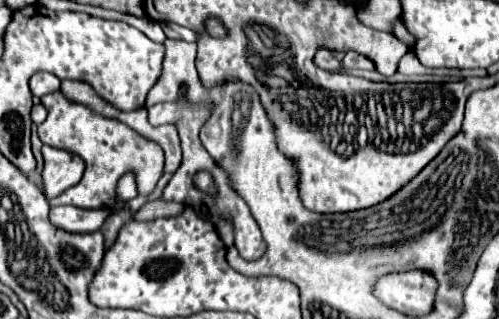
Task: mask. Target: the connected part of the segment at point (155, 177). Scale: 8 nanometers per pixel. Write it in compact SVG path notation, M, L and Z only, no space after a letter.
M57 90L41 98L41 104L47 108L47 120L39 126L39 138L43 144L67 150L75 156L79 156L85 162L85 172L79 184L67 188L63 194L53 198L49 204L51 206L77 206L77 208L111 208L113 204L119 202L115 194L115 184L117 180L127 172L135 172L137 176L137 186L139 194L147 196L153 192L155 184L163 176L163 148L157 146L157 142L141 136L127 124L121 124L111 118L103 118L93 114L93 110L73 104L65 100L65 96Z

